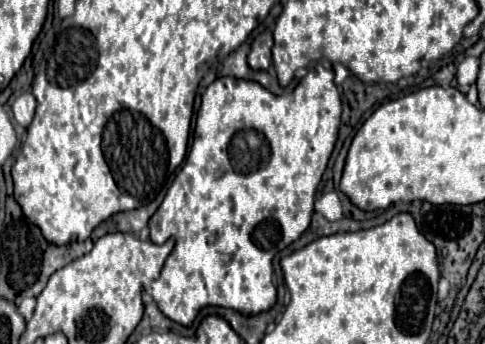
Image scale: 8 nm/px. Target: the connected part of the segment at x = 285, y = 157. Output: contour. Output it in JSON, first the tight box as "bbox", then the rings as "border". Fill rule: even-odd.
{"bbox":[146,64,341,326],"border":[[[322,64],[310,68],[290,96],[274,96],[258,82],[228,76],[214,80],[206,88],[186,162],[164,202],[150,218],[150,240],[154,244],[162,244],[170,236],[176,238],[176,248],[168,256],[162,274],[146,288],[164,316],[182,326],[192,326],[198,312],[206,306],[232,308],[244,316],[256,316],[276,304],[272,260],[310,226],[316,188],[334,150],[341,114],[341,94],[334,84],[334,72]]]}

